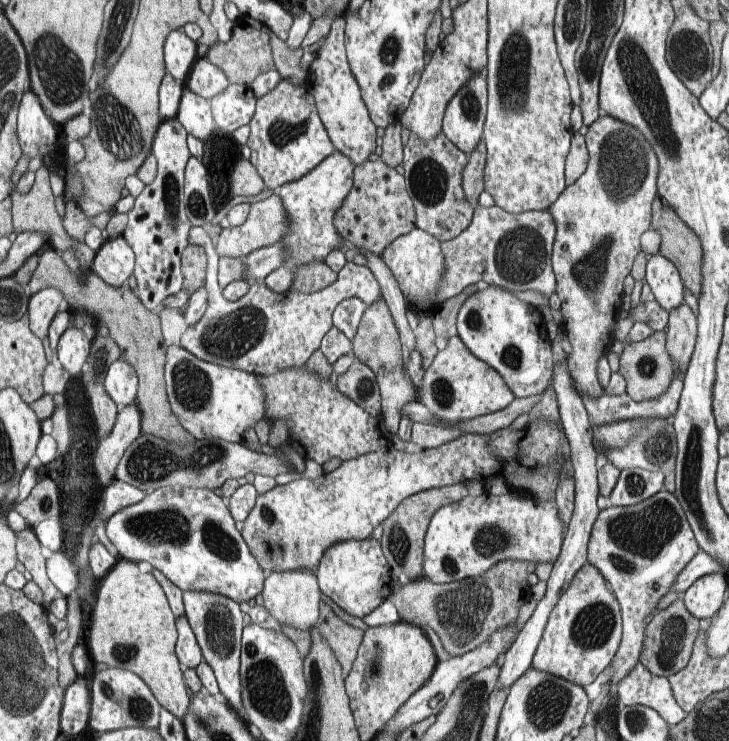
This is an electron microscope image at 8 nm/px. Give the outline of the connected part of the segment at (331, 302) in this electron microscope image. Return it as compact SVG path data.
M196 226L196 230L192 230L192 245L204 247L206 256L208 256L206 283L204 284L204 288L208 292L208 308L194 326L188 326L184 331L181 336L181 346L191 351L193 355L196 355L196 358L209 363L240 369L255 375L276 374L276 372L286 370L286 368L305 366L308 358L318 348L321 348L323 339L333 327L332 313L342 300L359 298L366 303L366 306L372 306L374 302L384 300L382 288L380 288L372 270L367 266L347 262L344 268L338 270L336 280L320 292L304 294L304 292L288 290L284 294L276 294L276 291L270 290L264 282L251 282L251 289L248 290L248 294L244 294L240 300L230 302L227 298L224 298L223 288L219 286L218 266L220 256L213 246L209 229Z

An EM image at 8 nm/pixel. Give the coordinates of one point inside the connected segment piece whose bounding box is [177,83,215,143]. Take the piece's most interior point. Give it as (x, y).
(194, 112)

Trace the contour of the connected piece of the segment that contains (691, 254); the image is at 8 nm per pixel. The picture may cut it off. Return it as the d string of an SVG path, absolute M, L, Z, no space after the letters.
M662 197L656 198L652 206L654 213L652 216L652 228L660 234L662 241L660 242L659 253L666 258L671 259L678 267L680 278L683 279L683 287L689 290L692 302L695 302L700 296L702 289L702 274L703 274L703 252L700 238L696 236L694 230L690 230L684 221L668 204L667 200Z

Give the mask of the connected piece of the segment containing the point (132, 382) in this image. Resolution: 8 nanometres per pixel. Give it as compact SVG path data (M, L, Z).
M120 358L113 362L106 370L103 380L106 394L116 402L118 408L136 402L138 376L128 360Z

